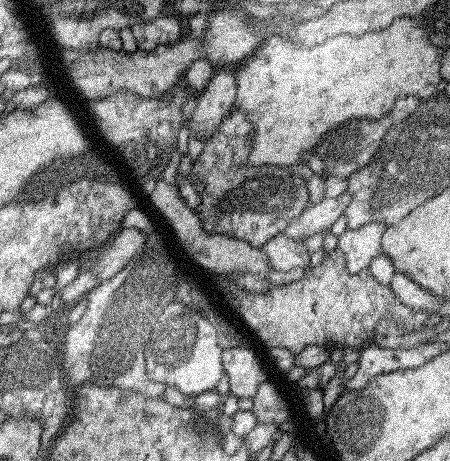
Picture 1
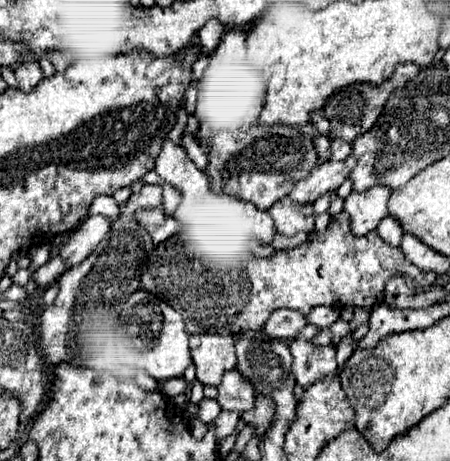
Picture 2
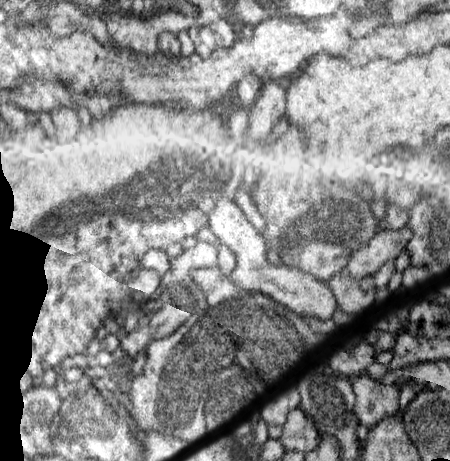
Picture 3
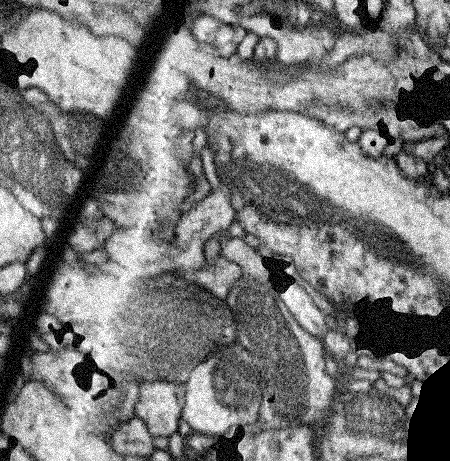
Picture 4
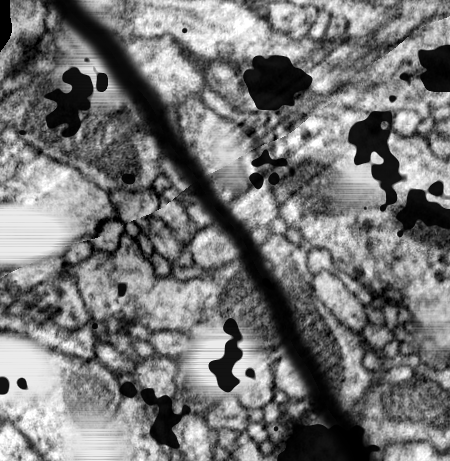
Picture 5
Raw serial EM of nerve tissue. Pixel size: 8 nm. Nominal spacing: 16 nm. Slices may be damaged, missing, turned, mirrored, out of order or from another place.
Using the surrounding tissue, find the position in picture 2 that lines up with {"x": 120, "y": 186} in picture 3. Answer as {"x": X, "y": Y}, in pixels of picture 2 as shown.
{"x": 65, "y": 135}

